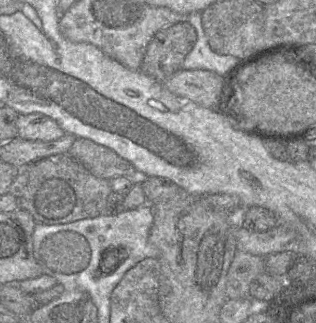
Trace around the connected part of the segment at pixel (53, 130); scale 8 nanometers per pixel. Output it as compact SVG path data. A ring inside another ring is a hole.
M19 114L16 121L17 137L35 141L55 141L66 132L52 118L40 114Z

